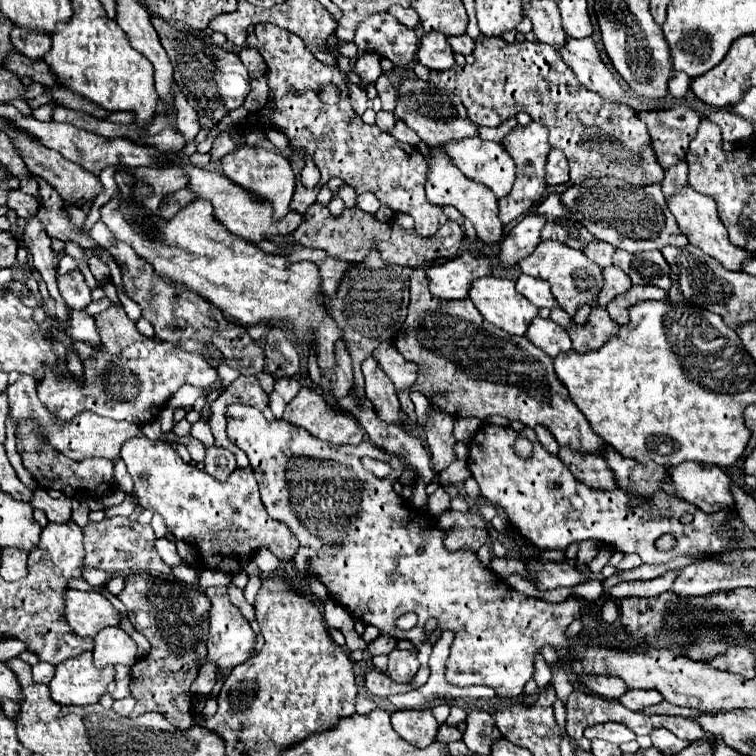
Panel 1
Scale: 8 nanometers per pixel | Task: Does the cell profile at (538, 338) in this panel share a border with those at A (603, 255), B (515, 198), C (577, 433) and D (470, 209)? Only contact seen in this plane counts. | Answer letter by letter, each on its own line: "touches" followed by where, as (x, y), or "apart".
A: apart
B: apart
C: touches (538, 348)
D: apart

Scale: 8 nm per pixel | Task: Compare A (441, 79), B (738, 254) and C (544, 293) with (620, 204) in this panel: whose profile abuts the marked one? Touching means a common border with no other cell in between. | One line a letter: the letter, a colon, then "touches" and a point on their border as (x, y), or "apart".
A: touches (618, 179)
B: touches (675, 221)
C: apart

